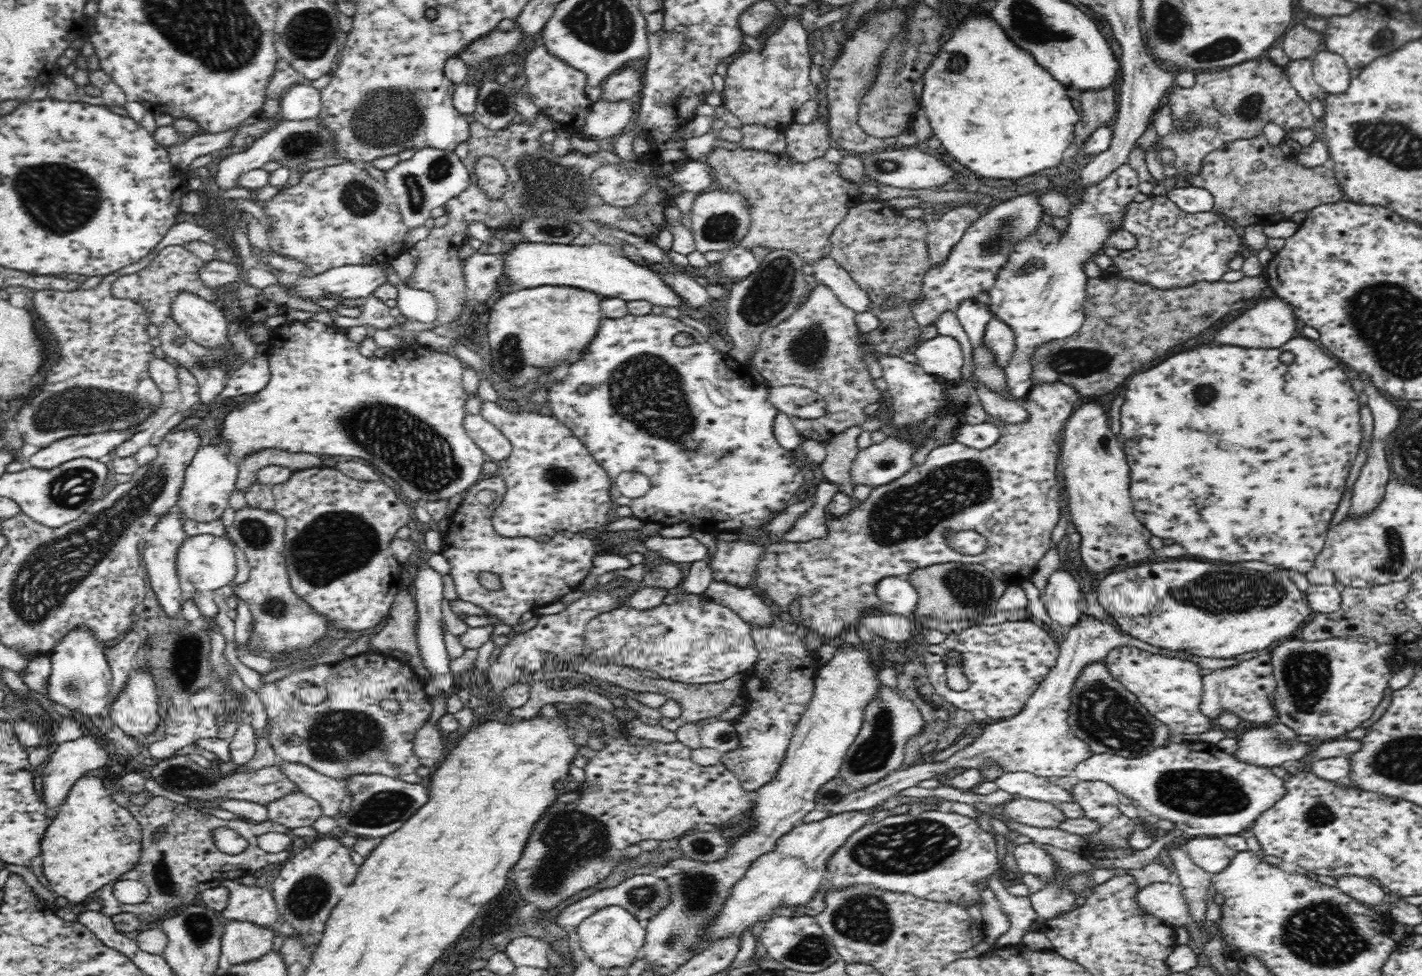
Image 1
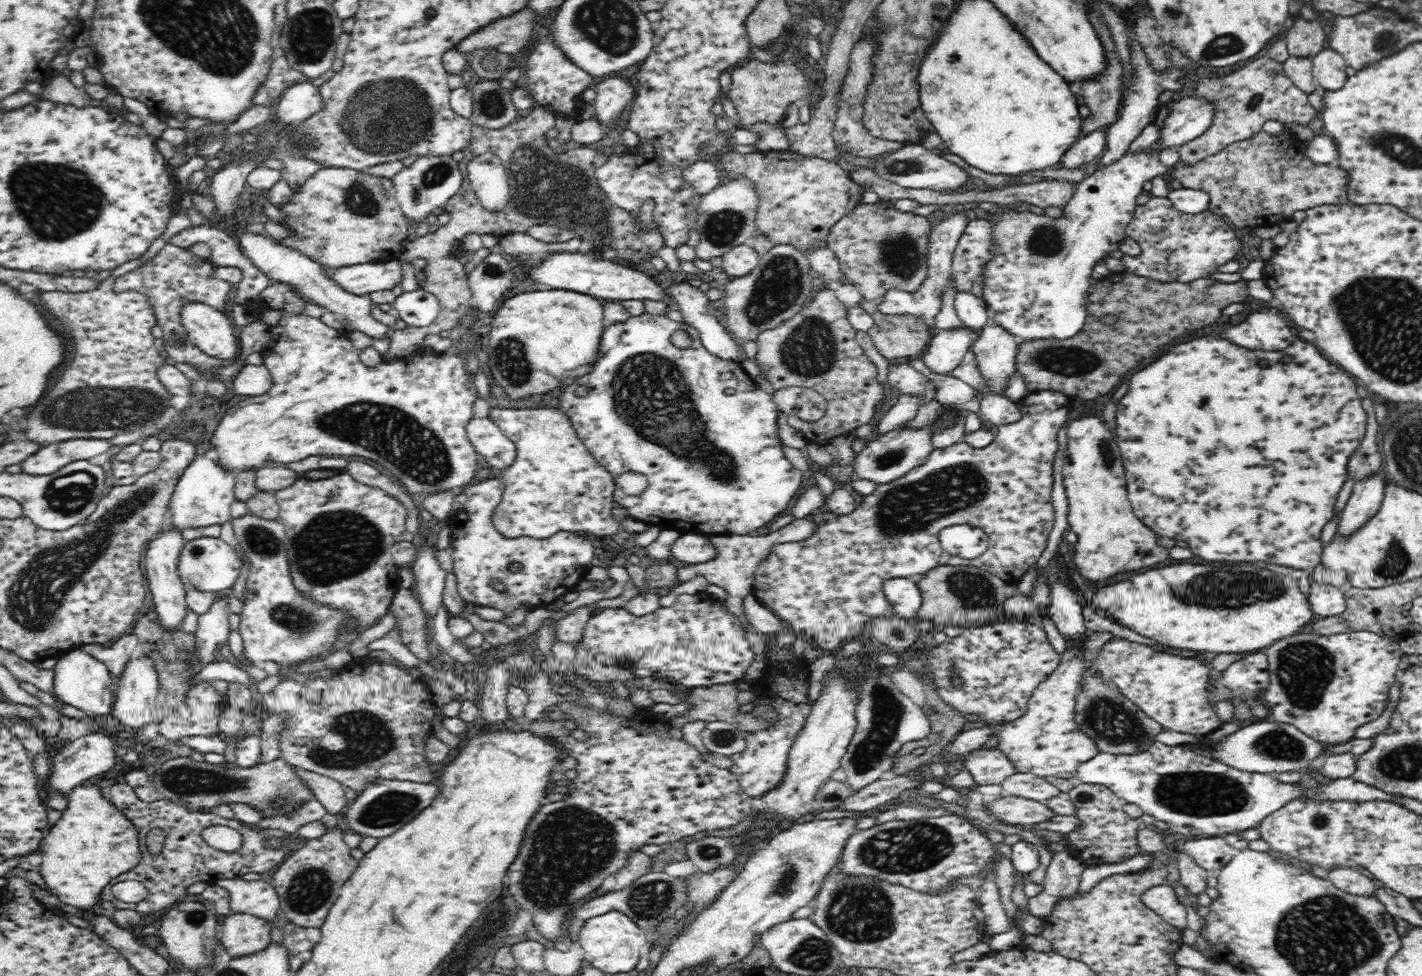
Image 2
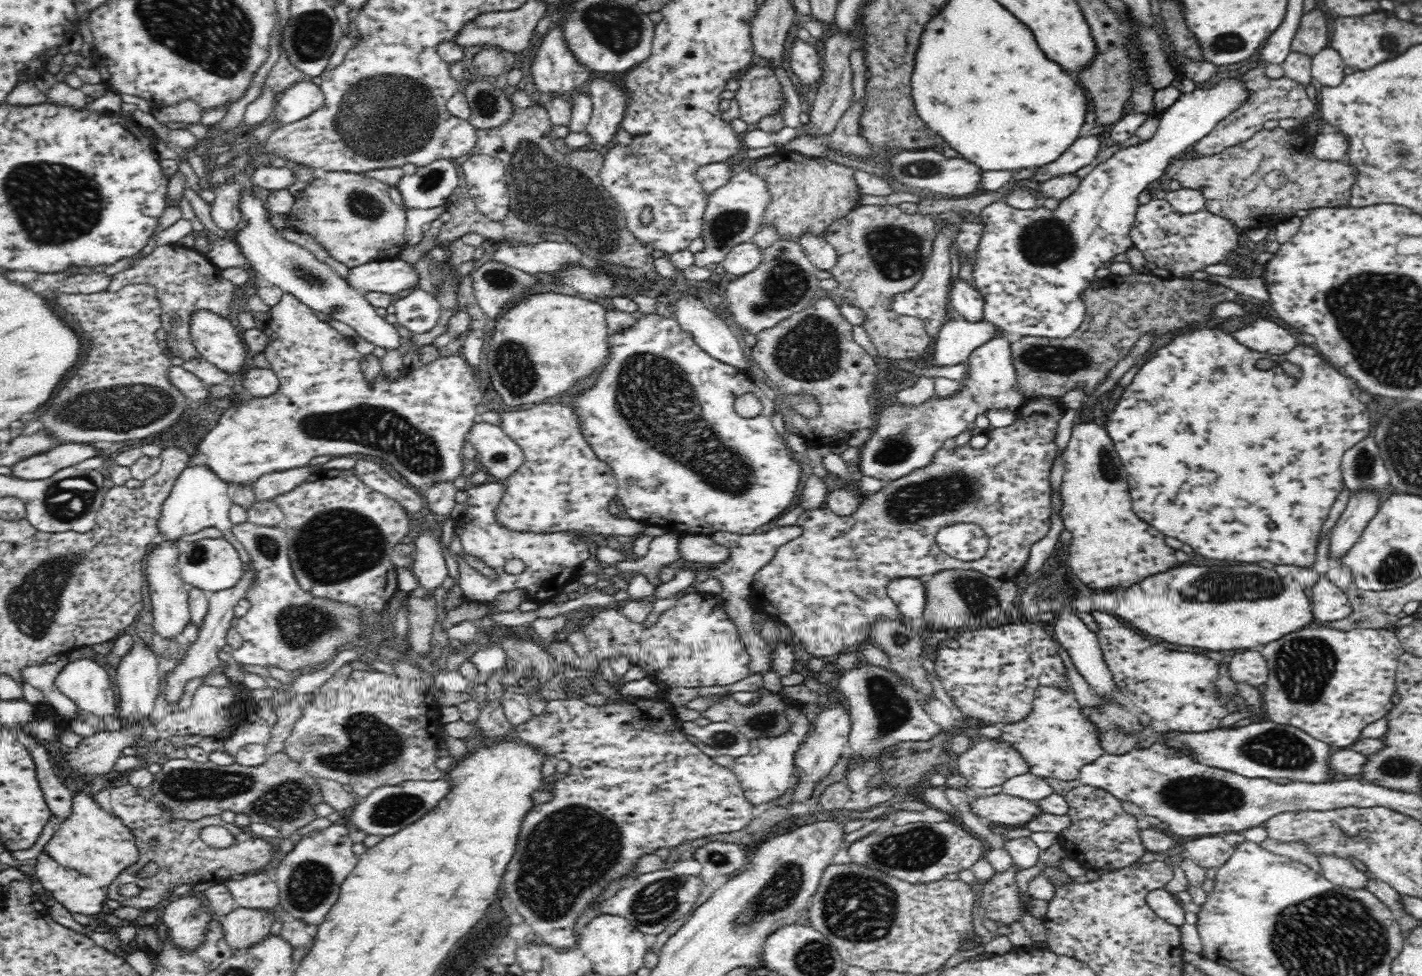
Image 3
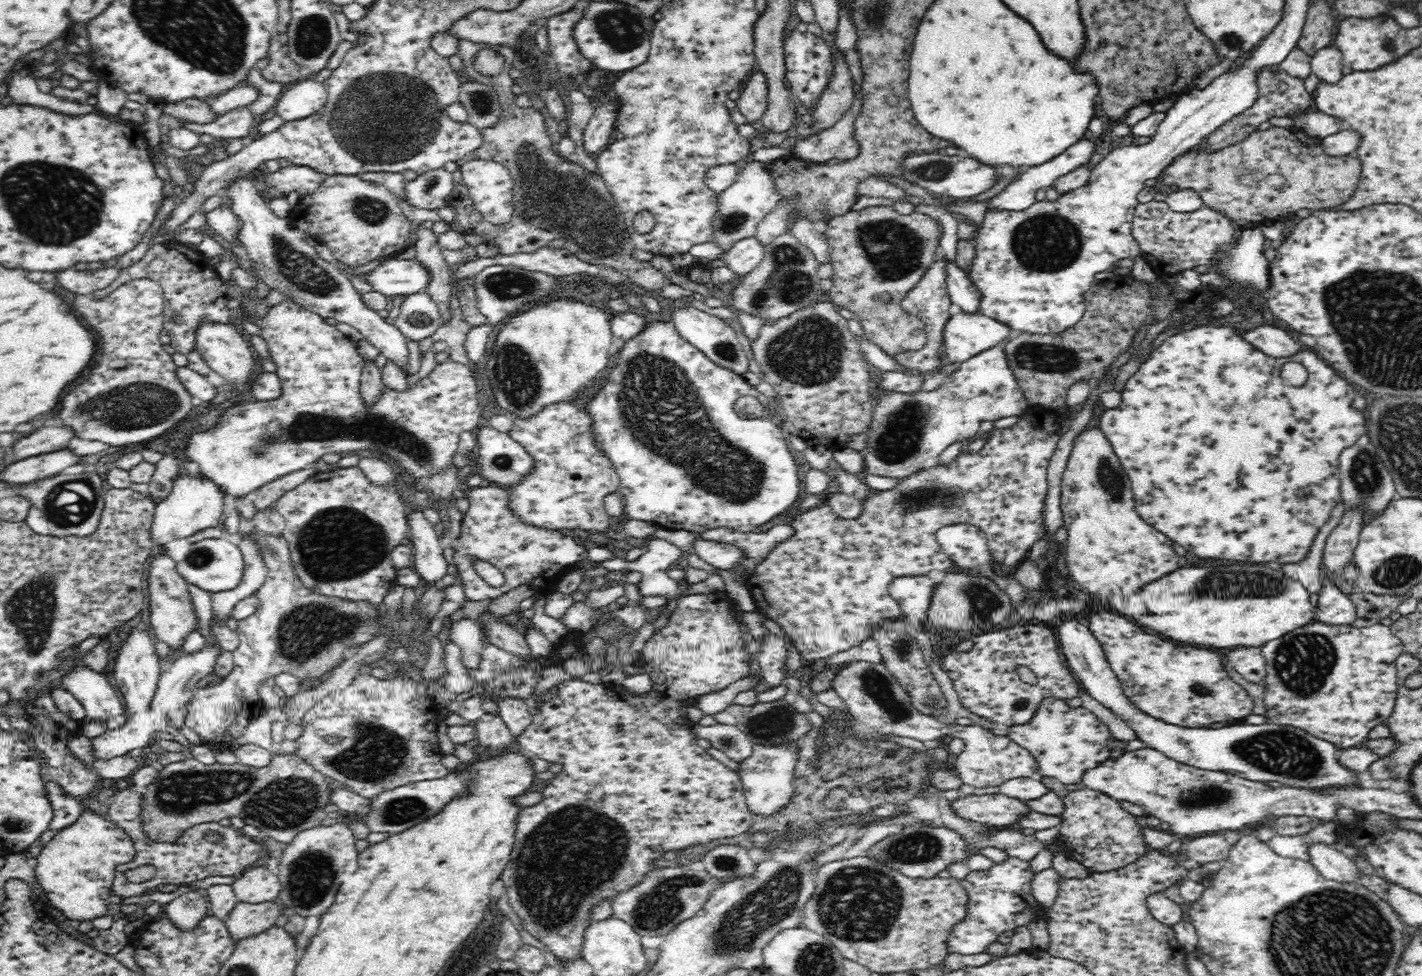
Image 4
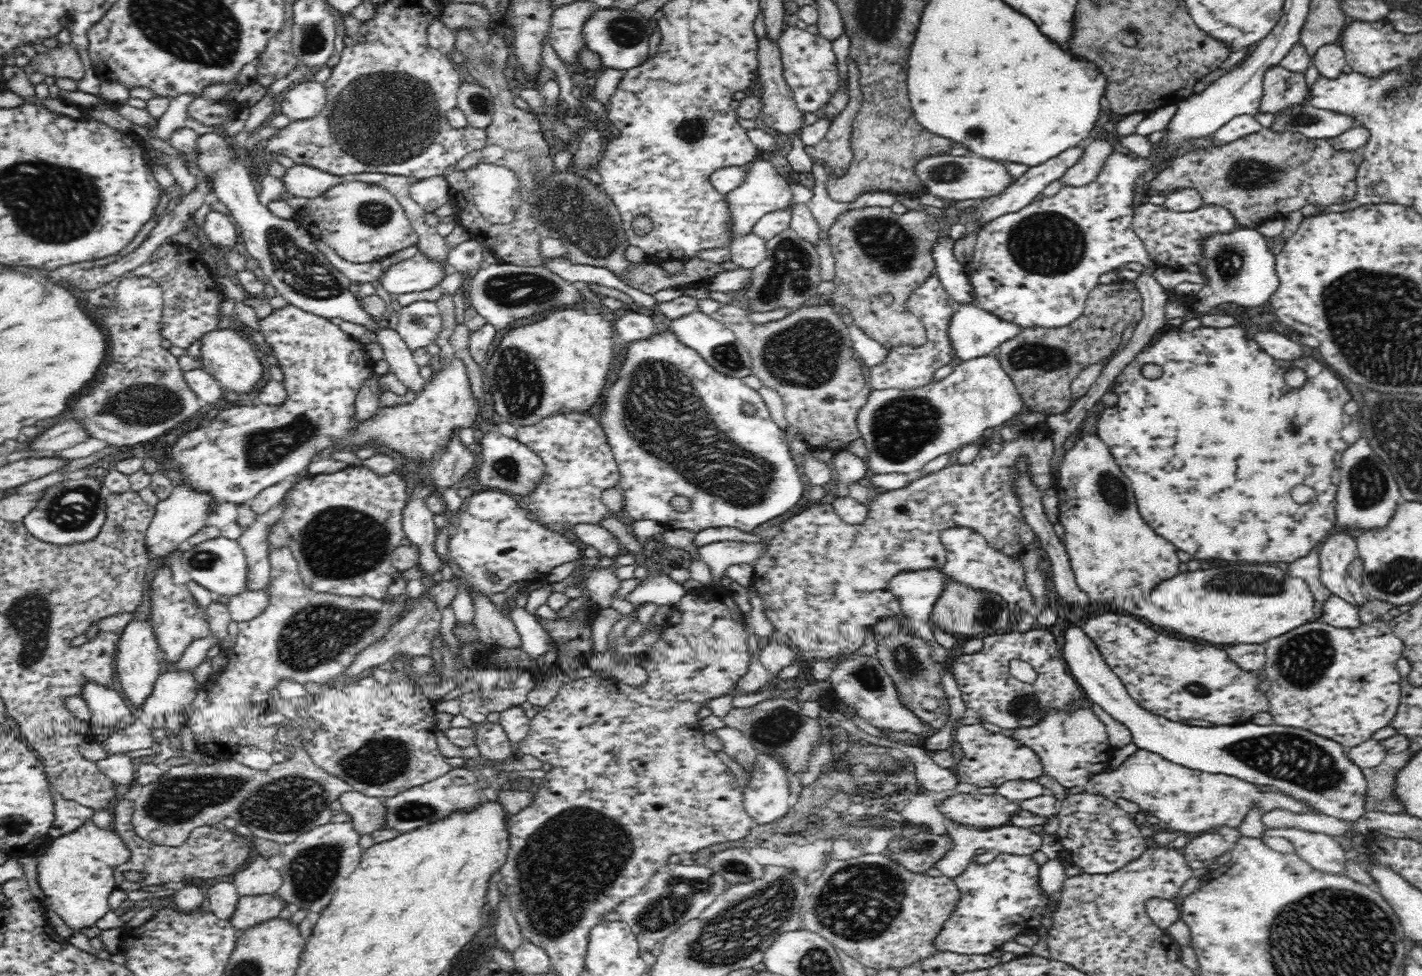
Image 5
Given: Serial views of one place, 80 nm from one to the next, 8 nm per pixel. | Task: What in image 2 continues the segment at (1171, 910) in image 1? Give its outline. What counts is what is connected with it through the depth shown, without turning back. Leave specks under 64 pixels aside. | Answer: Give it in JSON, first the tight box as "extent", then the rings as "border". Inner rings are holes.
{"extent":[1141,884,1186,929],"border":[[[1168,884],[1152,886],[1141,894],[1142,903],[1158,913],[1163,920],[1179,928],[1186,929],[1186,906],[1176,897],[1175,888]]]}

